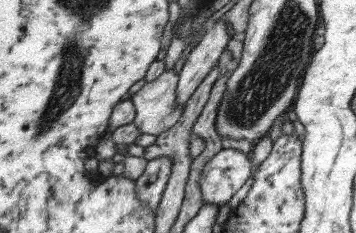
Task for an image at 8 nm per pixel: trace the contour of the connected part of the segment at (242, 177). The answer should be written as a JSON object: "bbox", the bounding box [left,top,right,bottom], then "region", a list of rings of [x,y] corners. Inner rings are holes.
{"bbox":[200,148,251,206],"region":[[[231,148],[221,150],[206,163],[200,176],[203,200],[205,203],[220,206],[228,203],[248,181],[251,172],[248,154]]]}

